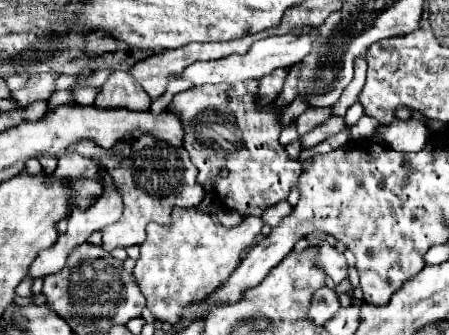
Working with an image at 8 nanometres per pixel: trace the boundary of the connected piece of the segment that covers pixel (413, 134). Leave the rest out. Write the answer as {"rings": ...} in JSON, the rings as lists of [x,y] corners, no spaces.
{"rings":[[[394,120],[390,126],[380,126],[384,138],[392,150],[418,152],[428,142],[428,128],[420,120]]]}

